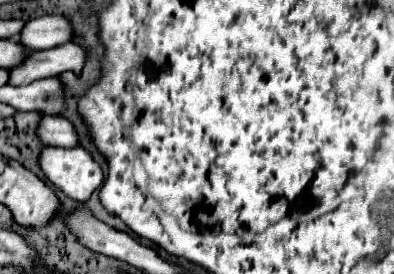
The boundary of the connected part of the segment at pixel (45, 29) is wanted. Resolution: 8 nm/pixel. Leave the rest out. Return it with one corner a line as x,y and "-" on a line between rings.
42,16
26,22
16,42
28,50
48,50
68,42
72,36
72,24
64,16

